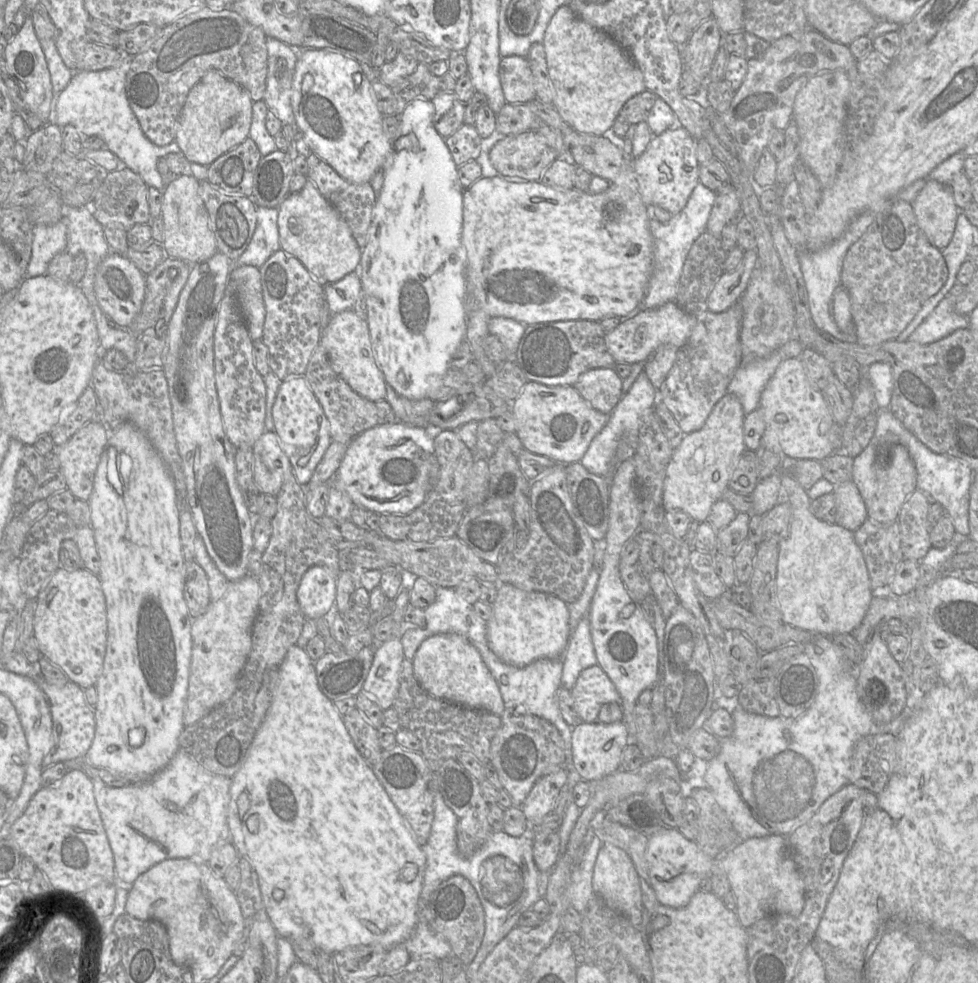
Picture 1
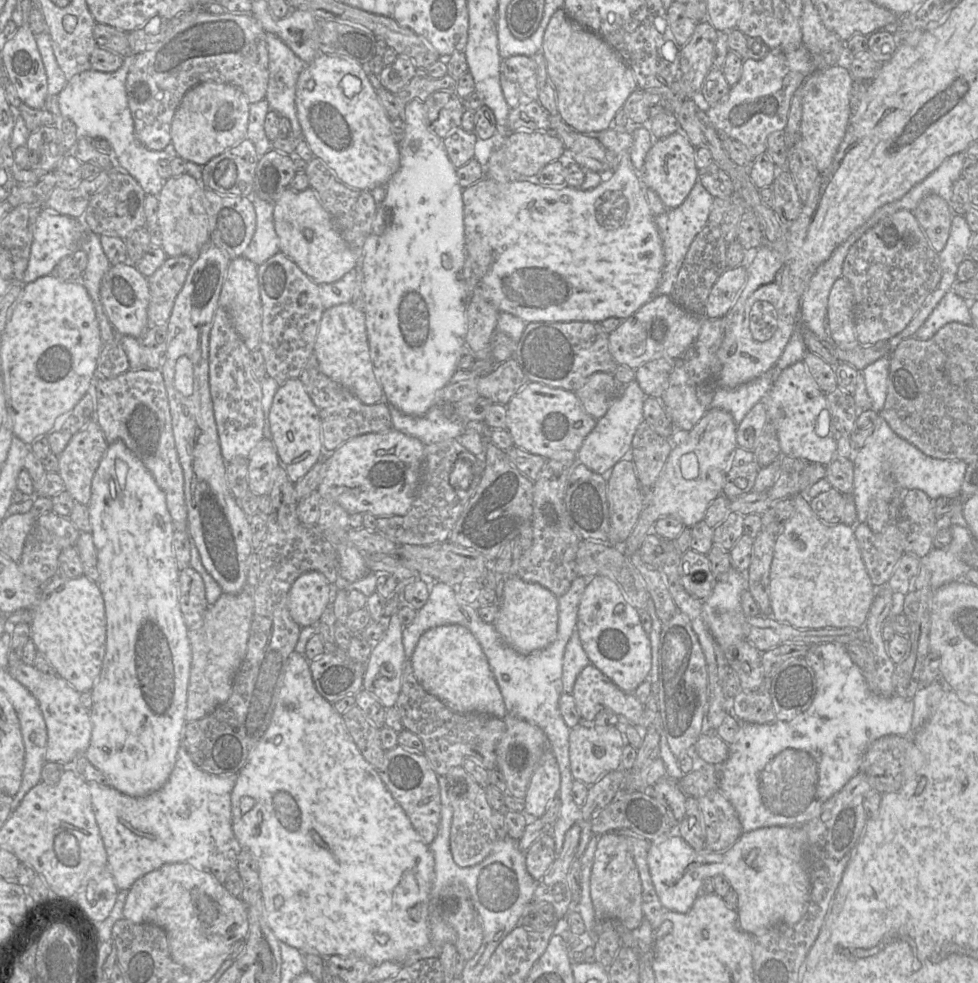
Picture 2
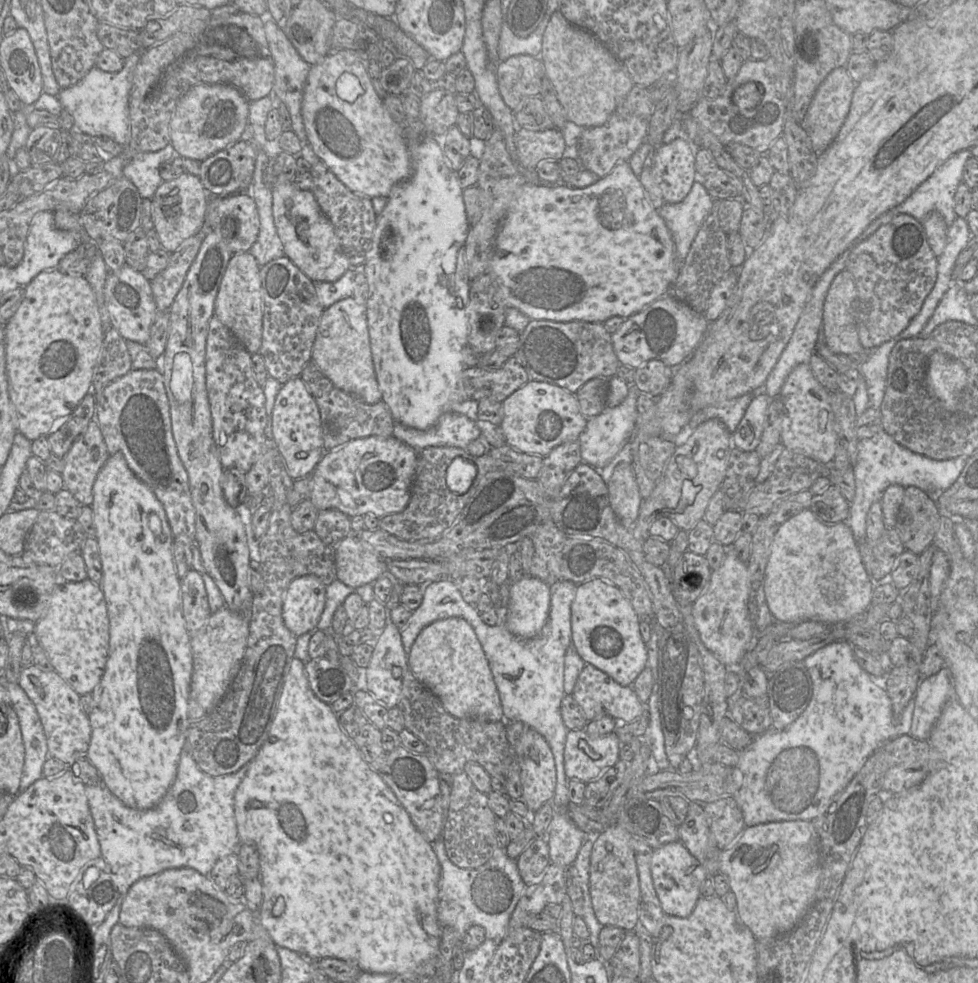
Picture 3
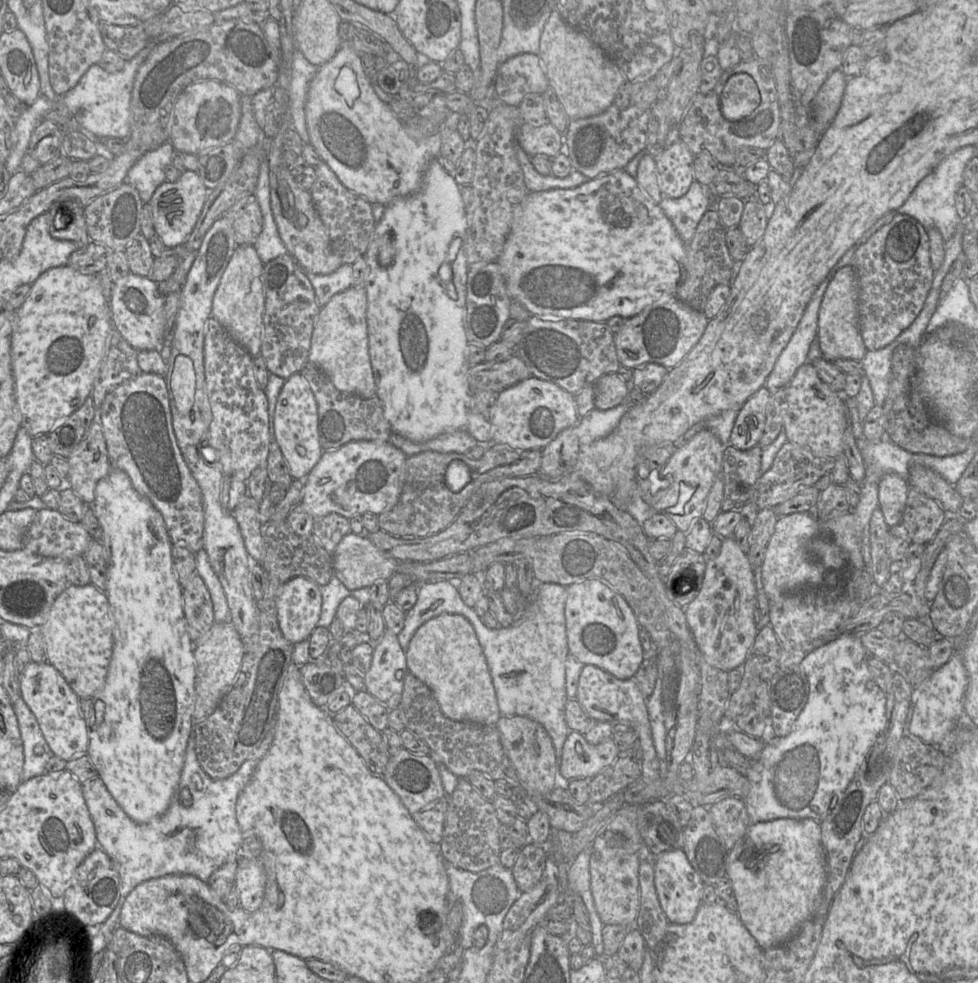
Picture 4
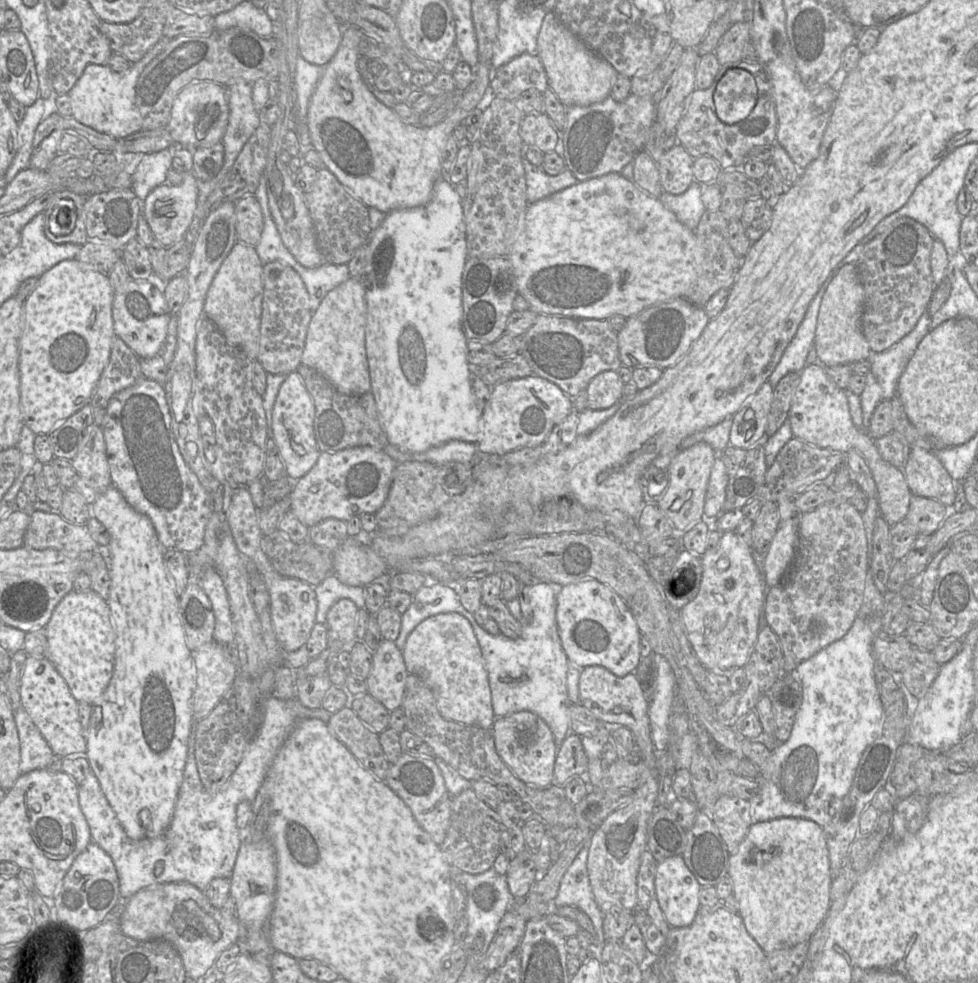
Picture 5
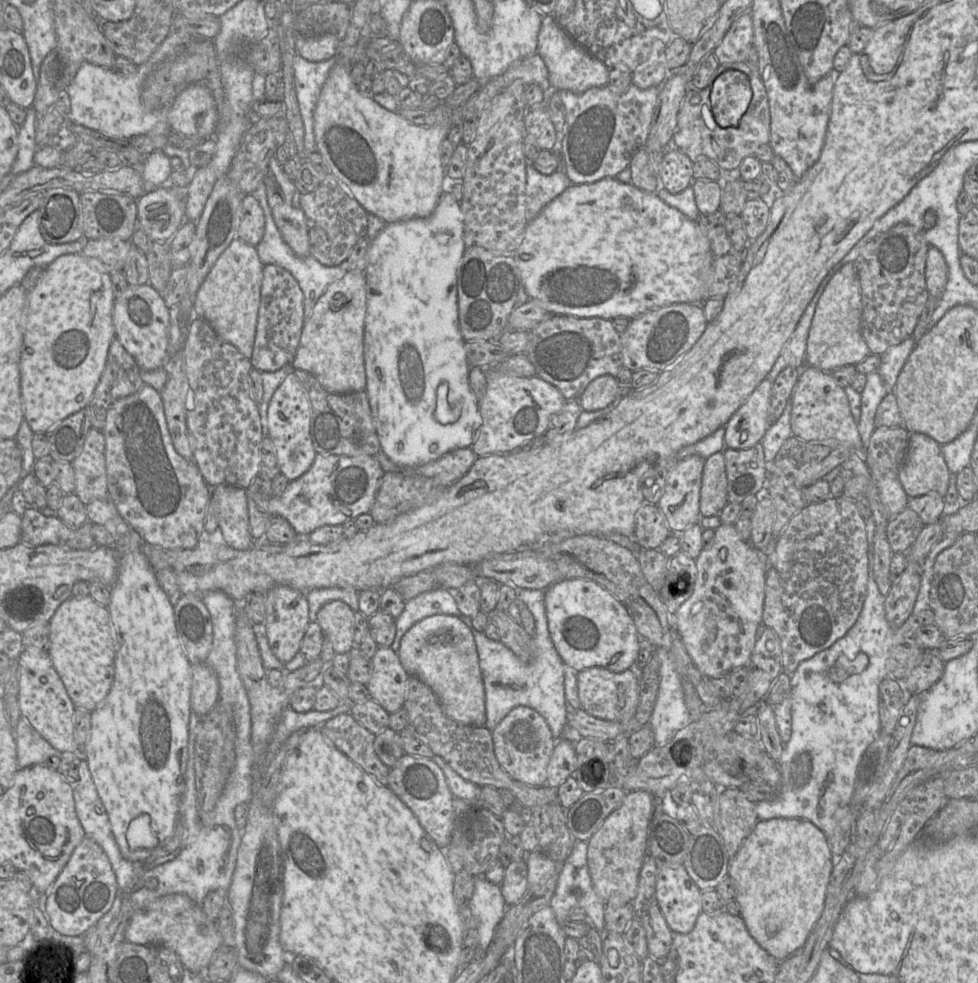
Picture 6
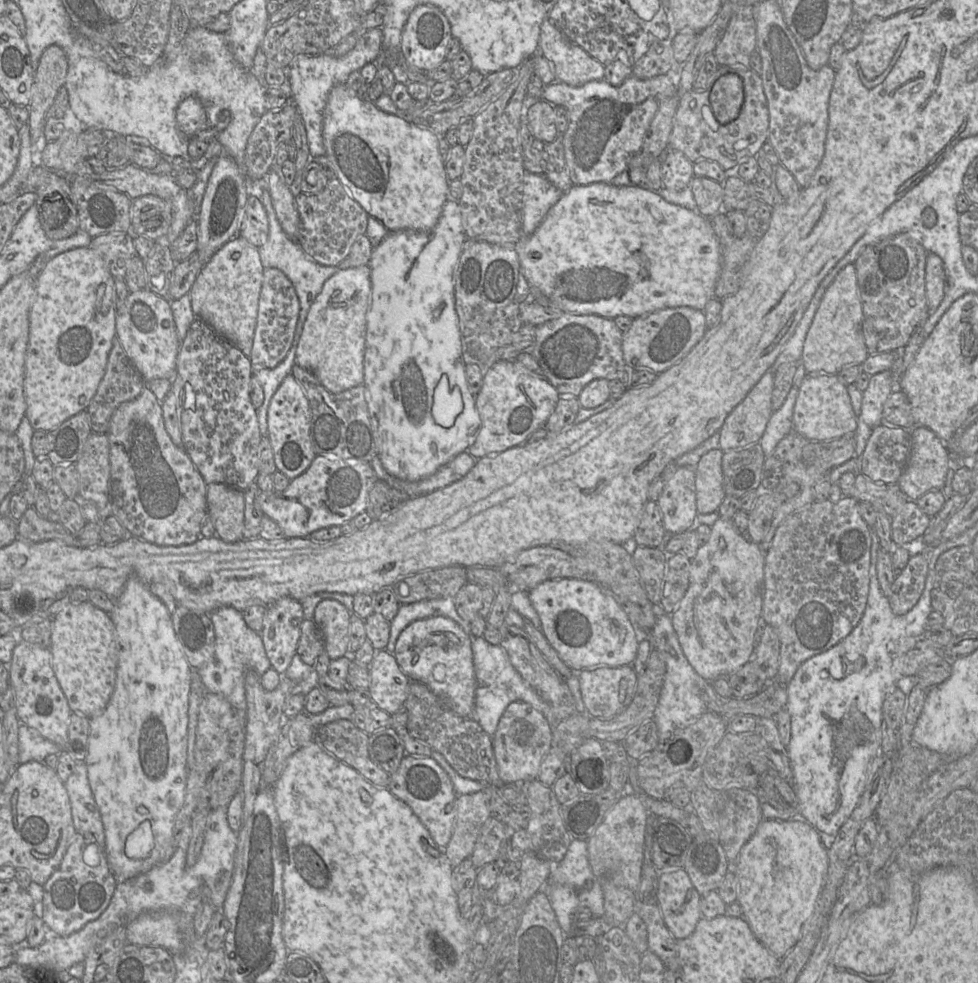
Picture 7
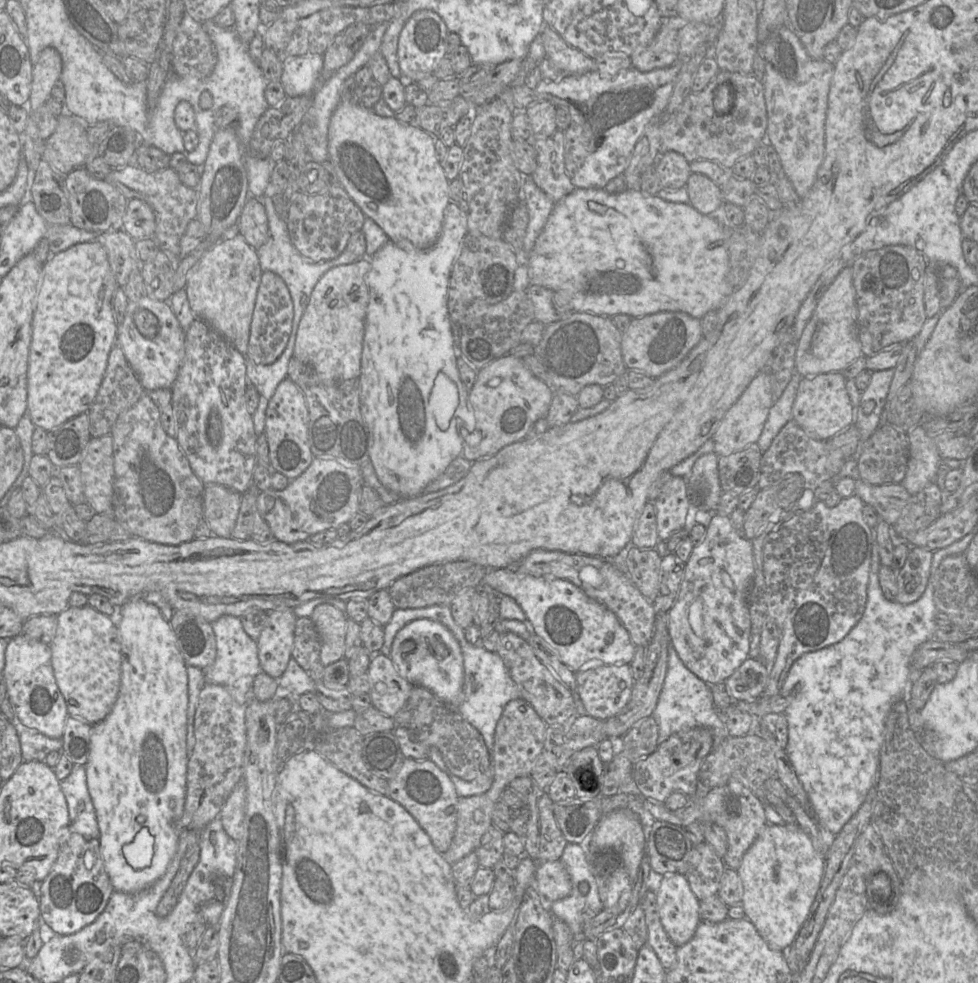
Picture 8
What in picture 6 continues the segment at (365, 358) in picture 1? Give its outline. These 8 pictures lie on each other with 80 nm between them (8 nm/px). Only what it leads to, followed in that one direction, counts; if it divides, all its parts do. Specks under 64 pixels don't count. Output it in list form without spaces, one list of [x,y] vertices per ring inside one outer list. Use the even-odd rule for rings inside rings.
[[[348,271],[340,280],[331,283],[325,290],[324,294],[317,300],[311,317],[305,321],[299,346],[292,360],[293,369],[303,370],[312,374],[320,385],[329,393],[346,394],[349,392],[361,391],[366,388],[366,372],[364,363],[364,322],[367,311],[367,286],[364,272]]]

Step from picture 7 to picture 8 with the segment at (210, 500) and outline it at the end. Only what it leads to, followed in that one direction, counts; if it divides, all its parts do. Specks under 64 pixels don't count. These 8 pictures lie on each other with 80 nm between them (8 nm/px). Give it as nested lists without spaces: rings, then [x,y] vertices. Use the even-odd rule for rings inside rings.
[[[205,485],[203,492],[203,521],[212,535],[230,538],[241,507],[242,494],[223,485]]]

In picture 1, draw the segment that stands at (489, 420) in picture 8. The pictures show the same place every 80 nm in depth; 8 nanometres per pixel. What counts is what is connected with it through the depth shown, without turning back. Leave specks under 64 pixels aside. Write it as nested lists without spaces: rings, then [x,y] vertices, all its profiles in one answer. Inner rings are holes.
[[[534,381],[526,382],[510,411],[523,447],[560,464],[579,462],[609,418],[609,414],[593,409],[573,386],[546,386]]]

